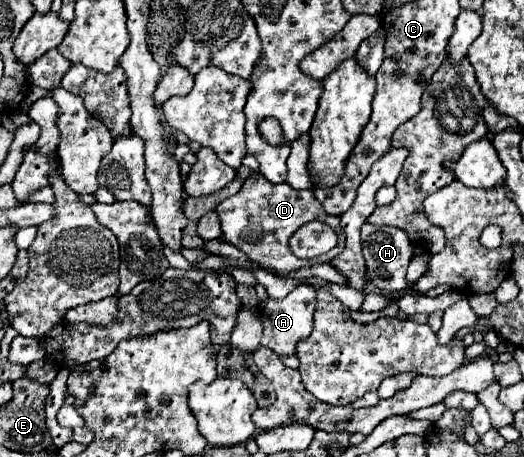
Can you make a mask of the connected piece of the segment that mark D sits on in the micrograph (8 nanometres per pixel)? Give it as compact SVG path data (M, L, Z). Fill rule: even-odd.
M259 174L253 176L253 178L247 178L243 188L235 196L225 198L215 208L215 212L221 220L221 232L223 232L225 242L237 246L251 260L275 270L278 276L280 273L280 276L284 278L288 278L289 272L293 272L293 270L321 262L321 258L315 258L315 260L309 262L309 260L301 260L301 258L291 254L289 238L297 228L301 228L301 224L307 224L311 220L323 220L337 232L339 244L337 244L335 250L331 250L331 258L335 254L339 254L345 246L345 234L343 234L343 228L341 228L341 218L325 214L323 206L313 196L313 190L293 190L285 182L279 184L279 186L271 186L271 182L267 182Z

